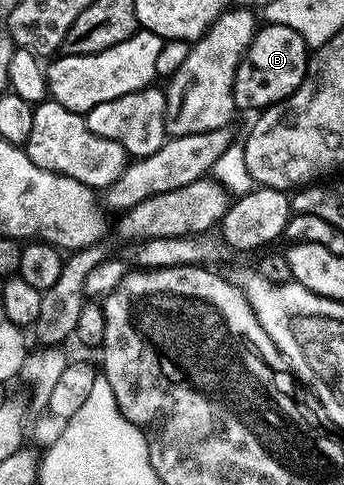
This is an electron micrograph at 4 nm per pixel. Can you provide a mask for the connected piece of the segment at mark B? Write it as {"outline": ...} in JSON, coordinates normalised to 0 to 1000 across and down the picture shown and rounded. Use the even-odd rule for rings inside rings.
{"outline":[[[765,49],[750,56],[724,91],[724,99],[706,109],[701,132],[683,142],[683,171],[677,173],[677,198],[683,216],[698,229],[762,229],[799,210],[828,206],[855,186],[881,171],[892,155],[898,134],[898,97],[875,74],[875,66],[852,66],[852,58],[817,49]]]}

